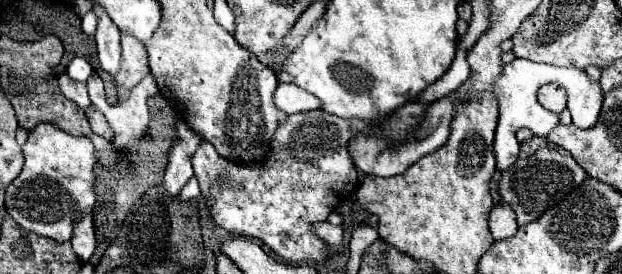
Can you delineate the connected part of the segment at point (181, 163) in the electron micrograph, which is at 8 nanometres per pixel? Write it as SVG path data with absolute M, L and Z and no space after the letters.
M179 123L177 137L181 139L181 143L173 145L169 153L169 165L165 171L165 179L163 179L165 195L171 199L175 199L179 191L183 189L183 185L193 177L191 157L193 157L193 151L197 149L197 143L201 143L201 137L187 123Z

